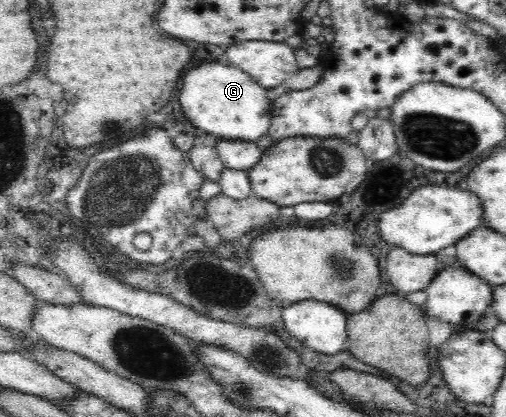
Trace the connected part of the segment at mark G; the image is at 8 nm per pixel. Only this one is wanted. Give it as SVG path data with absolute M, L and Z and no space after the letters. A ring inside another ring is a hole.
M204 63L186 73L180 91L182 110L198 132L217 135L222 140L241 139L244 142L256 142L258 137L269 133L272 121L272 101L266 97L266 90L259 87L246 72L239 67L220 63Z

